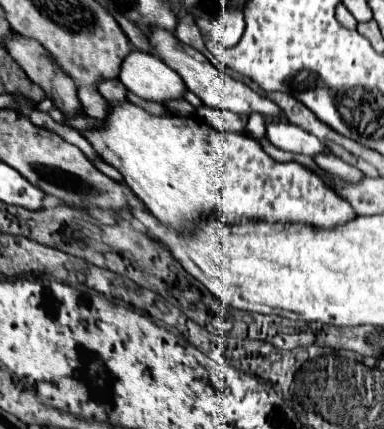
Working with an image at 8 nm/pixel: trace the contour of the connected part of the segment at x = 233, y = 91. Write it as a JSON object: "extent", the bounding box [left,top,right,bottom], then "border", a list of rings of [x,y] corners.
{"extent":[147,30,283,120],"border":[[[149,30],[147,34],[151,34],[151,44],[155,44],[155,56],[159,56],[165,64],[171,64],[171,68],[175,68],[175,72],[179,72],[179,76],[183,76],[183,82],[187,84],[187,90],[197,94],[203,100],[205,106],[235,112],[241,120],[247,120],[255,112],[265,116],[267,120],[283,120],[283,112],[275,106],[275,102],[271,102],[265,96],[259,96],[257,92],[253,92],[243,82],[221,74],[201,52],[197,52],[195,48],[191,48],[191,46],[183,44],[181,40],[177,40],[173,36],[173,32],[151,32]]]}

